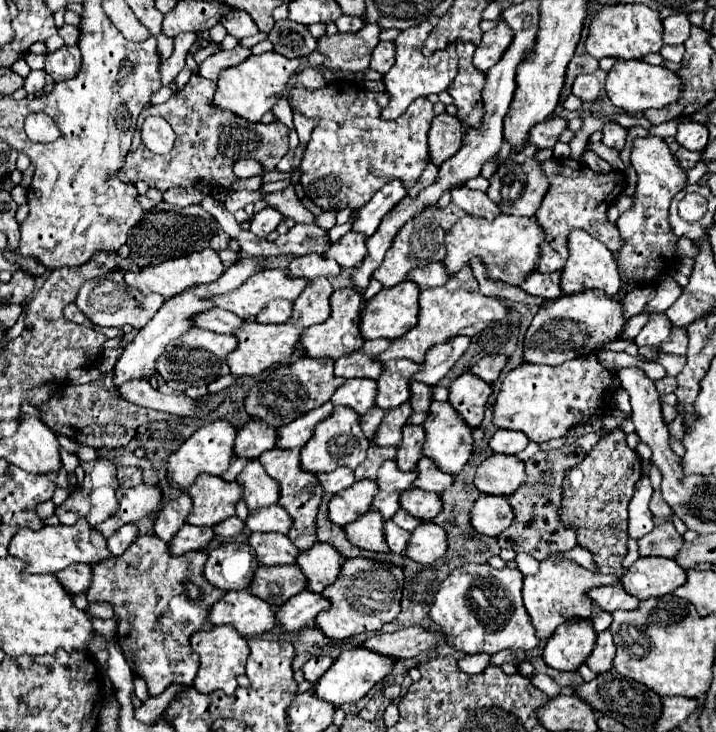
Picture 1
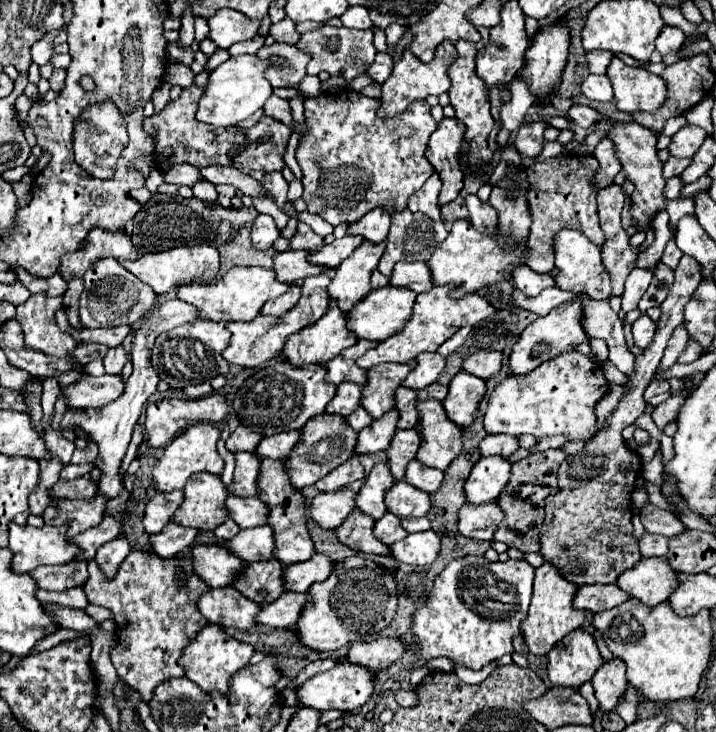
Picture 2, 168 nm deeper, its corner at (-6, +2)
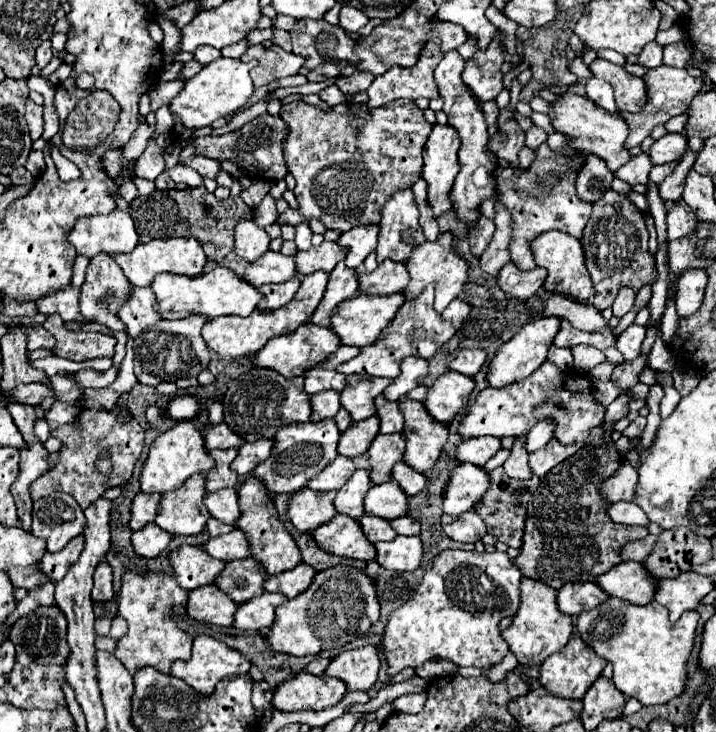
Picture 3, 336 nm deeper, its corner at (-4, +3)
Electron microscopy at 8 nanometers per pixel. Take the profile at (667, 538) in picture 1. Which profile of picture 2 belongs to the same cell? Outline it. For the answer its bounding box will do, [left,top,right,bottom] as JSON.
[639,533,669,557]

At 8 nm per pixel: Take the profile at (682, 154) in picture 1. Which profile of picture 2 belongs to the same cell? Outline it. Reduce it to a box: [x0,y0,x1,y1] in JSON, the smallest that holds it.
[663,157,691,179]

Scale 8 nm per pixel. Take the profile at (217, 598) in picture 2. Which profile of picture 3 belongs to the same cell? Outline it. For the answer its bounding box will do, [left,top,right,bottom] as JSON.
[187,586,239,626]

